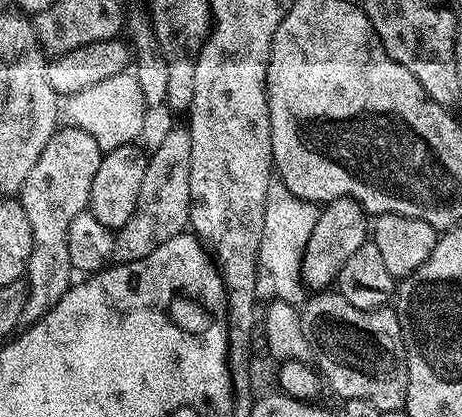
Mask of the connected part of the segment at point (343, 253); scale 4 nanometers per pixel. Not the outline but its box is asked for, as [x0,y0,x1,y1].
[300,197,369,291]

